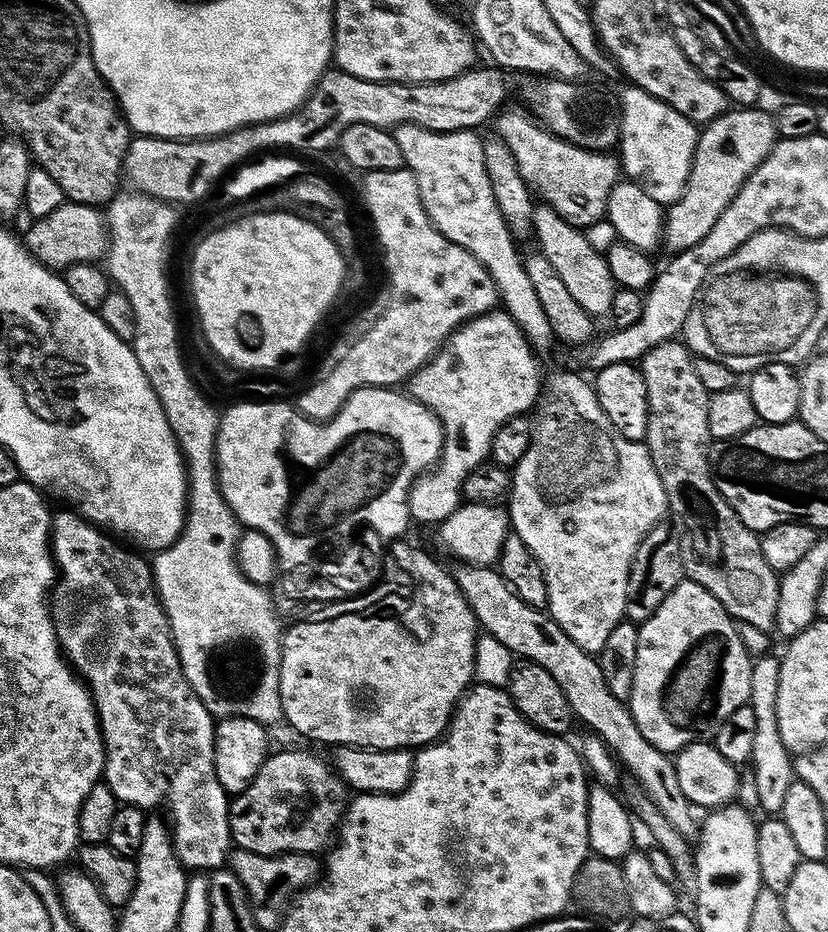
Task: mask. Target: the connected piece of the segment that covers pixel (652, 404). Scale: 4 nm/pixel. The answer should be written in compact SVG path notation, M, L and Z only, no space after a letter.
M679 339L663 340L656 344L639 361L638 367L644 374L646 398L648 399L648 453L662 478L668 495L667 511L672 512L676 523L676 540L680 543L678 563L684 568L687 579L700 584L737 622L749 624L758 629L768 630L776 623L776 607L780 593L777 572L769 566L760 549L760 536L751 532L736 516L736 511L722 498L712 480L708 466L710 437L708 434L708 397L706 386L702 386L696 373L696 360L688 351L688 345Z

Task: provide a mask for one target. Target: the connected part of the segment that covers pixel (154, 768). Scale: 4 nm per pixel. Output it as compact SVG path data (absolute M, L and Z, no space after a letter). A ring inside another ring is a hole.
M75 511L72 512L64 512L61 516L57 515L55 517L52 530L50 533L50 547L52 549L52 554L55 560L55 563L58 565L58 583L51 589L50 592L50 617L54 625L54 629L56 631L56 639L58 641L59 647L62 649L63 655L66 657L67 663L71 665L73 669L82 677L83 683L86 685L89 692L92 693L92 701L96 704L96 714L100 718L100 732L104 736L104 774L102 777L103 783L108 785L110 791L112 791L113 795L116 797L117 801L121 805L132 804L135 808L143 808L145 810L151 810L151 808L156 808L160 803L164 803L166 807L168 807L168 816L167 819L170 821L170 831L172 833L172 839L178 849L178 855L180 858L181 864L184 865L185 869L192 870L192 868L208 868L207 870L215 870L218 868L225 867L226 861L230 856L230 849L233 847L232 843L232 831L230 830L230 822L228 821L228 805L230 803L229 793L224 791L224 787L222 786L222 782L218 782L218 774L216 773L216 763L214 762L214 746L216 745L216 726L214 723L213 713L208 711L206 705L200 700L198 694L192 688L190 682L184 676L183 666L180 664L180 656L176 651L175 642L172 640L172 632L171 627L168 625L168 619L164 614L164 609L162 607L161 601L158 599L157 593L155 591L151 592L139 592L136 588L144 588L148 584L148 578L150 582L150 572L143 568L142 565L139 564L138 561L135 560L132 556L120 556L120 552L115 548L114 545L111 544L110 541L107 540L106 537L103 536L105 533L101 531L97 525L87 521L83 516L77 514ZM112 564L116 567L116 572L120 575L120 580L124 584L133 584L136 588L128 588L124 589L122 585L119 584L118 581L112 577Z

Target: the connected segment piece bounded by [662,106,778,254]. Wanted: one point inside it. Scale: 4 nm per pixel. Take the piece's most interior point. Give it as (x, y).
(728, 149)

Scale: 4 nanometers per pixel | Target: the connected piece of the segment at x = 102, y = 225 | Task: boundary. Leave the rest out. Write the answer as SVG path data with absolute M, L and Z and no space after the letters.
M68 200L58 210L39 217L28 232L26 247L40 263L53 270L67 270L74 264L103 261L108 249L108 225L103 211L95 204Z

